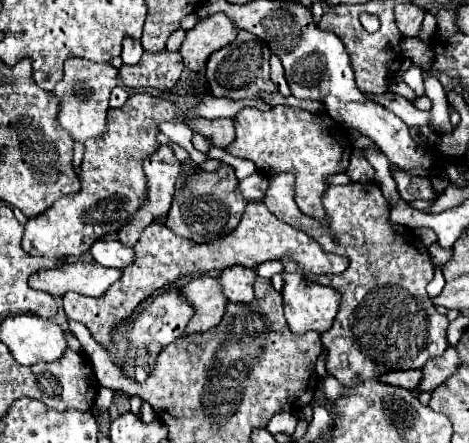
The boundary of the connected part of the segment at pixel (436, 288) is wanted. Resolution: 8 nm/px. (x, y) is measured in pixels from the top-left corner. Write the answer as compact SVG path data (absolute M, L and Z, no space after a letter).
M436 268L432 281L426 287L426 291L430 298L436 297L445 286L445 279L441 268Z

